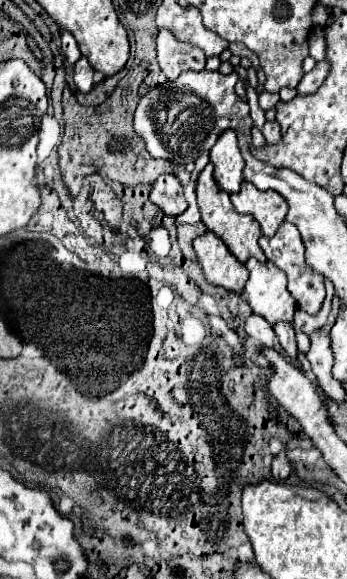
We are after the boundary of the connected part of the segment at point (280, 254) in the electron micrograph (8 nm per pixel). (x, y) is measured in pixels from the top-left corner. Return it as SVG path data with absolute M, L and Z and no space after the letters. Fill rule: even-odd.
M284 221L274 237L260 237L258 243L260 243L264 255L288 275L288 291L298 301L298 309L302 309L302 311L306 311L310 315L316 315L320 311L320 307L322 307L324 297L326 297L324 277L320 273L316 273L312 267L306 265L306 261L304 261L304 243L302 243L302 237L300 237L296 225Z

